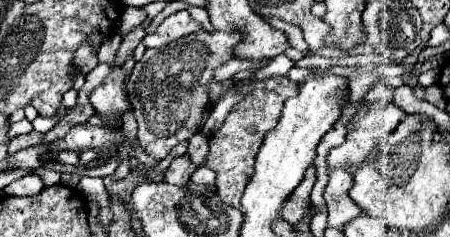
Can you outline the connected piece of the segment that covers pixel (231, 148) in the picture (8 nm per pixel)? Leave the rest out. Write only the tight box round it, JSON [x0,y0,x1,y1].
[207,76,297,208]

